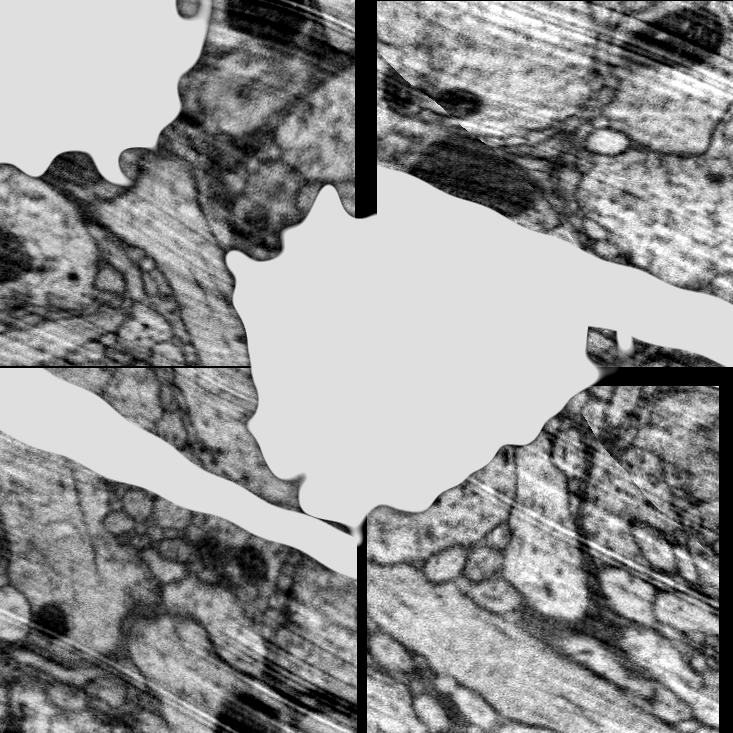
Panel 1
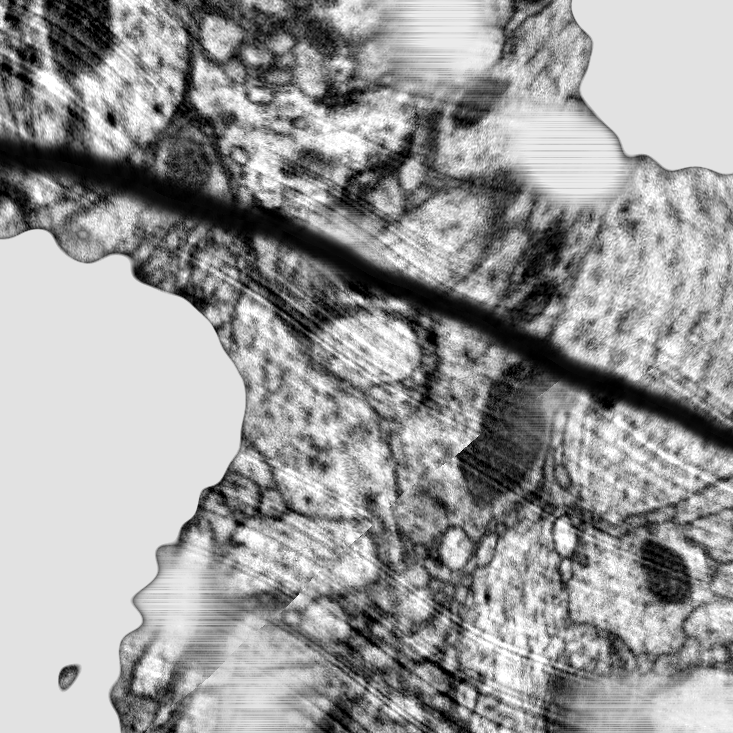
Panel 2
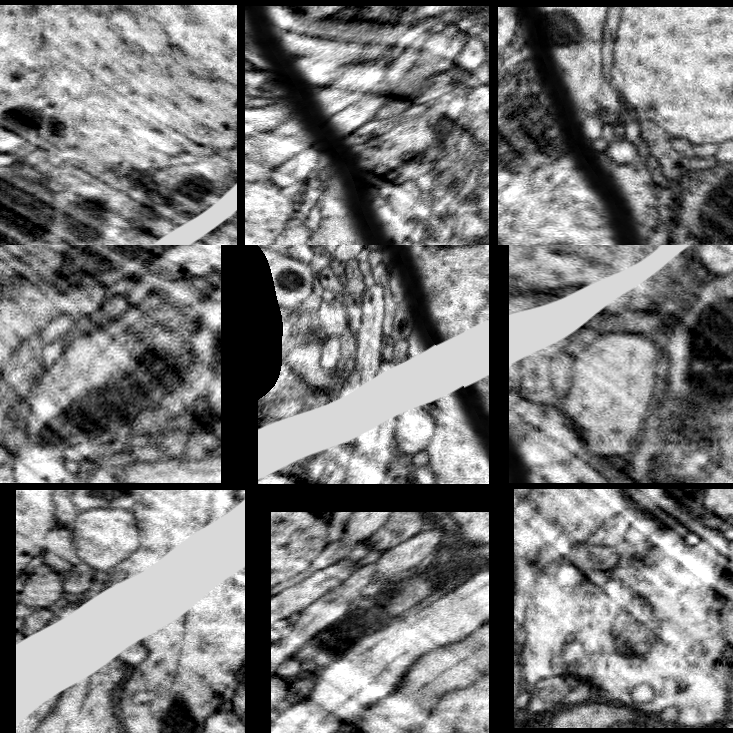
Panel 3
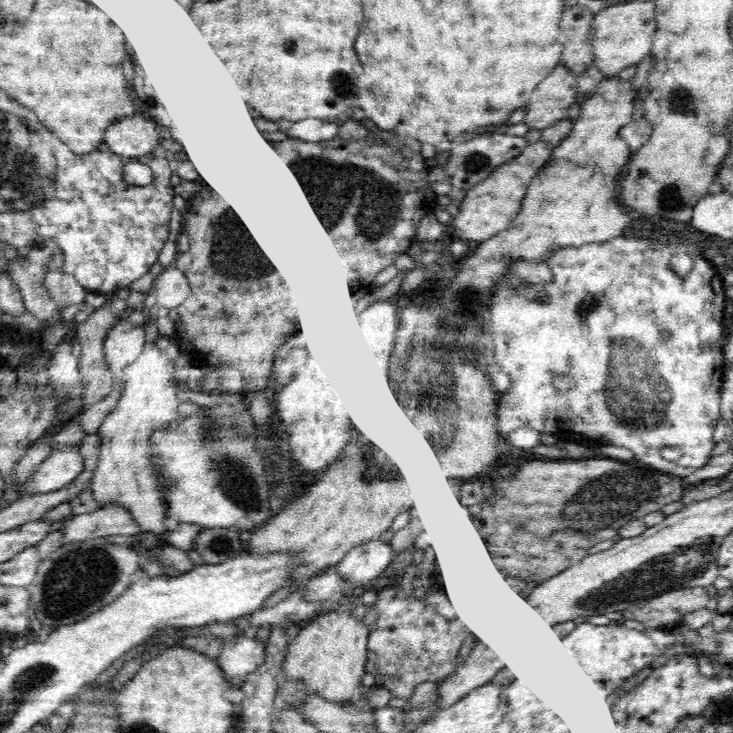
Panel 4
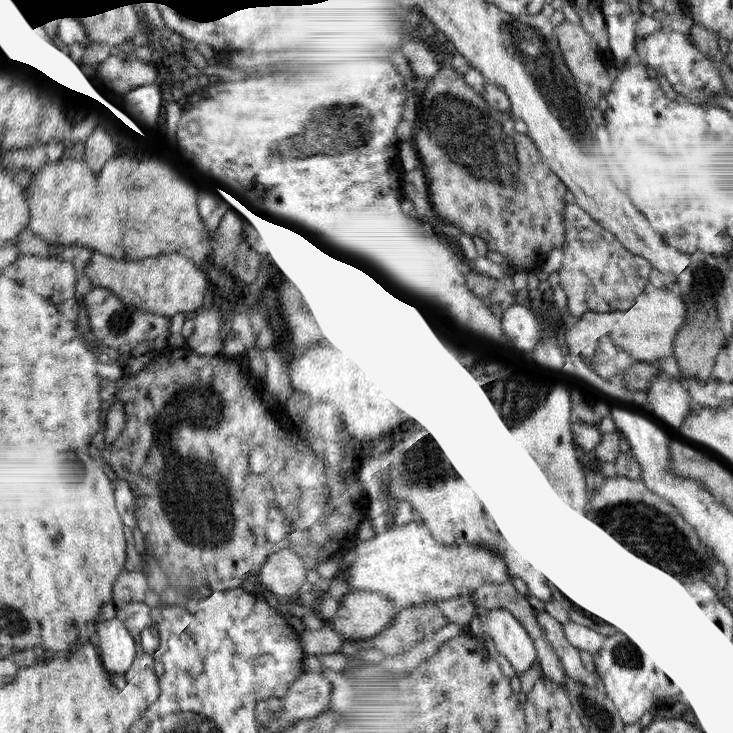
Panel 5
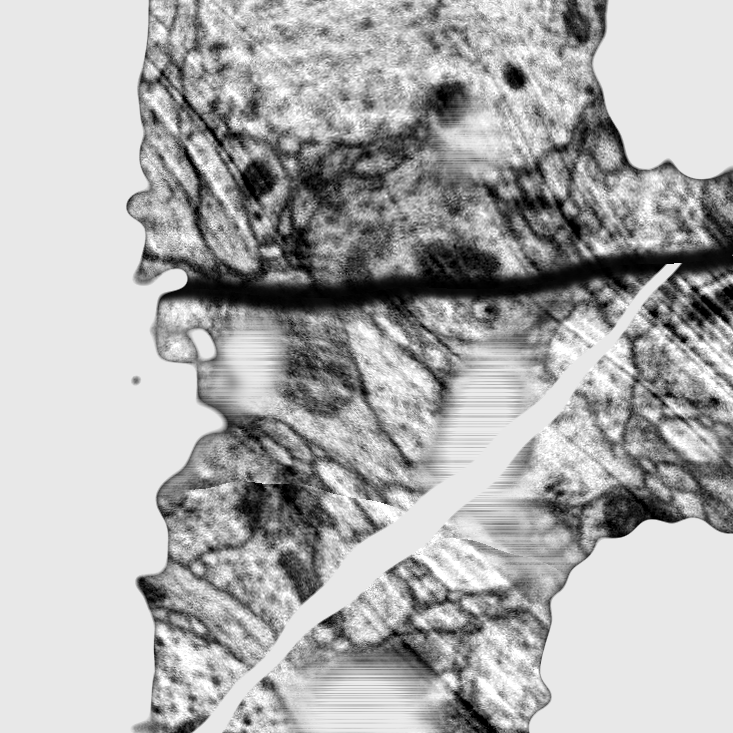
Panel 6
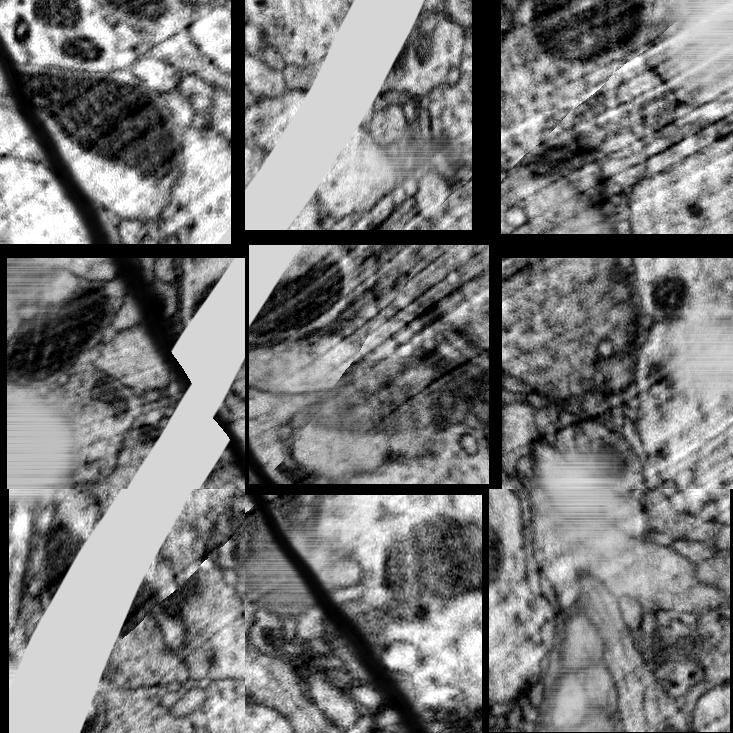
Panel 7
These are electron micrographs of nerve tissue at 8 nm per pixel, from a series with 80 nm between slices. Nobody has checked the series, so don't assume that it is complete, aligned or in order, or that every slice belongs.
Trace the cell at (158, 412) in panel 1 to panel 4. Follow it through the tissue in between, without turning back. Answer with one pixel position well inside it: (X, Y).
(623, 34)

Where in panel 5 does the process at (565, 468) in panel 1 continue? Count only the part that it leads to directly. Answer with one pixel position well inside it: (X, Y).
(510, 636)

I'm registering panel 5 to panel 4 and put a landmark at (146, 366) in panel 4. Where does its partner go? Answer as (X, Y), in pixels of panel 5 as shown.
(384, 569)

